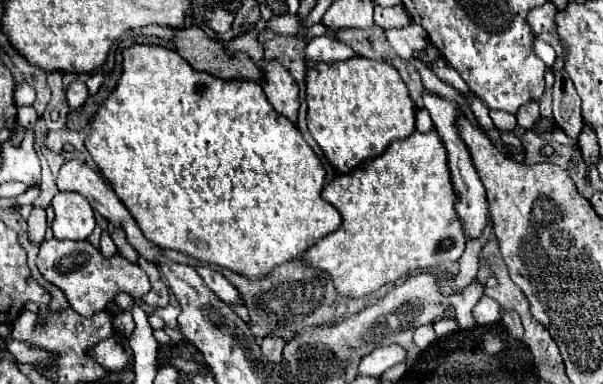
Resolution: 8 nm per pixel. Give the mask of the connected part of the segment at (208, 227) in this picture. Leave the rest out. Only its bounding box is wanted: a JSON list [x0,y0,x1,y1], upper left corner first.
[84,45,342,279]

